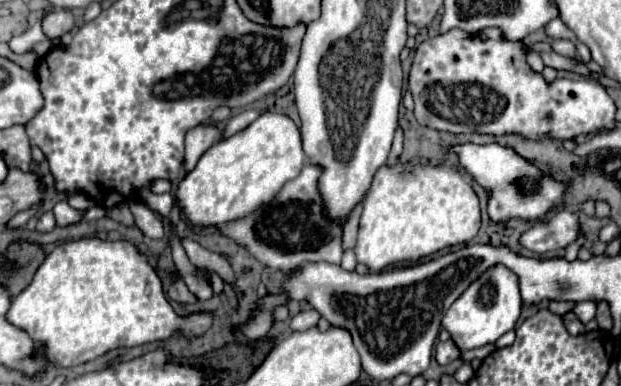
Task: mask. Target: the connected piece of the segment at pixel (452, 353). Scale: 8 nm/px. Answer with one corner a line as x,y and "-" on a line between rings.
448,340
448,342
438,342
438,344
436,344
436,362
438,362
440,366
450,364
450,362
456,360
456,358
458,358
458,348
456,348
456,344
454,344
452,340

